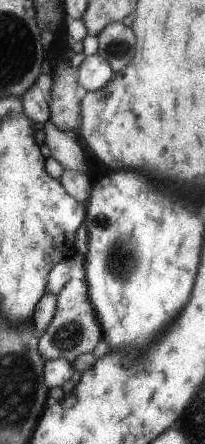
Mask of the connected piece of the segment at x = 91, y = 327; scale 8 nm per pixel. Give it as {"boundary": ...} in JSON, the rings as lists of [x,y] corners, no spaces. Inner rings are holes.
{"boundary":[[[73,276],[56,295],[53,318],[37,340],[38,355],[45,362],[60,358],[73,363],[78,356],[92,353],[101,336],[101,327],[88,301],[86,284],[82,278]]]}

